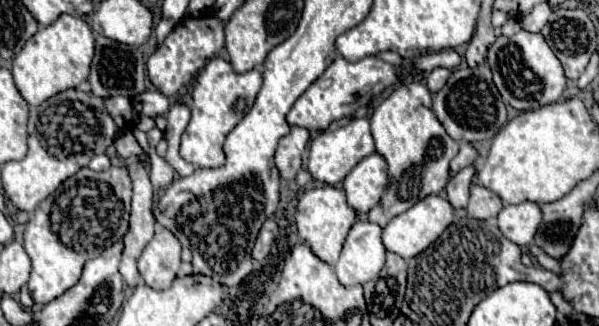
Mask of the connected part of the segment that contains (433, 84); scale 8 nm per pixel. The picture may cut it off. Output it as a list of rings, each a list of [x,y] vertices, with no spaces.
[[[433,68],[429,74],[427,74],[427,88],[435,94],[435,92],[439,92],[443,86],[445,86],[445,82],[447,82],[447,78],[451,76],[451,70],[447,70],[447,68]]]

